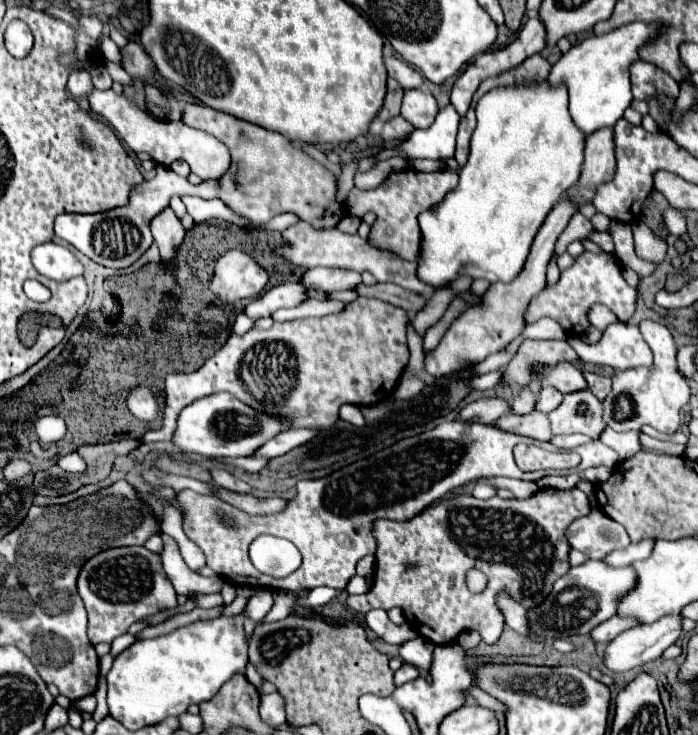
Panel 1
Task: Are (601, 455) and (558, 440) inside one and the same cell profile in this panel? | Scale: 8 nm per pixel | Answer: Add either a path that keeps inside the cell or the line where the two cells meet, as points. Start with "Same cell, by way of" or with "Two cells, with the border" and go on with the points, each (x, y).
Two cells, with the border (572, 451), (573, 449), (580, 447), (581, 445), (594, 441)

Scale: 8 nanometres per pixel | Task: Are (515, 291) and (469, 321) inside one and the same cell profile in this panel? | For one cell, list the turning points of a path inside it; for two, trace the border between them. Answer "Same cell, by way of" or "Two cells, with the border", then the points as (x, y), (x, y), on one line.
Same cell, by way of (499, 319)

